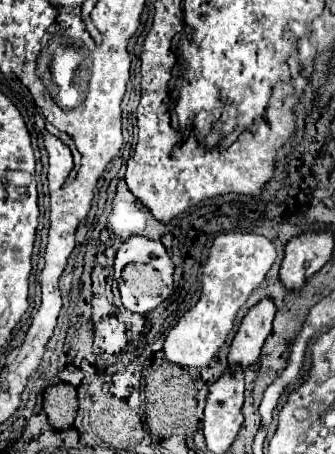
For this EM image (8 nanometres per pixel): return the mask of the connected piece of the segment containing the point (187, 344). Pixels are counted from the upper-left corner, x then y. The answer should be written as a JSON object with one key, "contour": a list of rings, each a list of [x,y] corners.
{"contour":[[[239,232],[219,234],[211,244],[207,262],[203,264],[201,296],[197,304],[187,310],[169,330],[163,342],[165,358],[183,368],[207,366],[217,350],[223,346],[229,330],[233,328],[233,320],[239,308],[245,304],[249,294],[263,282],[265,274],[275,262],[275,256],[275,246],[265,236]]]}

